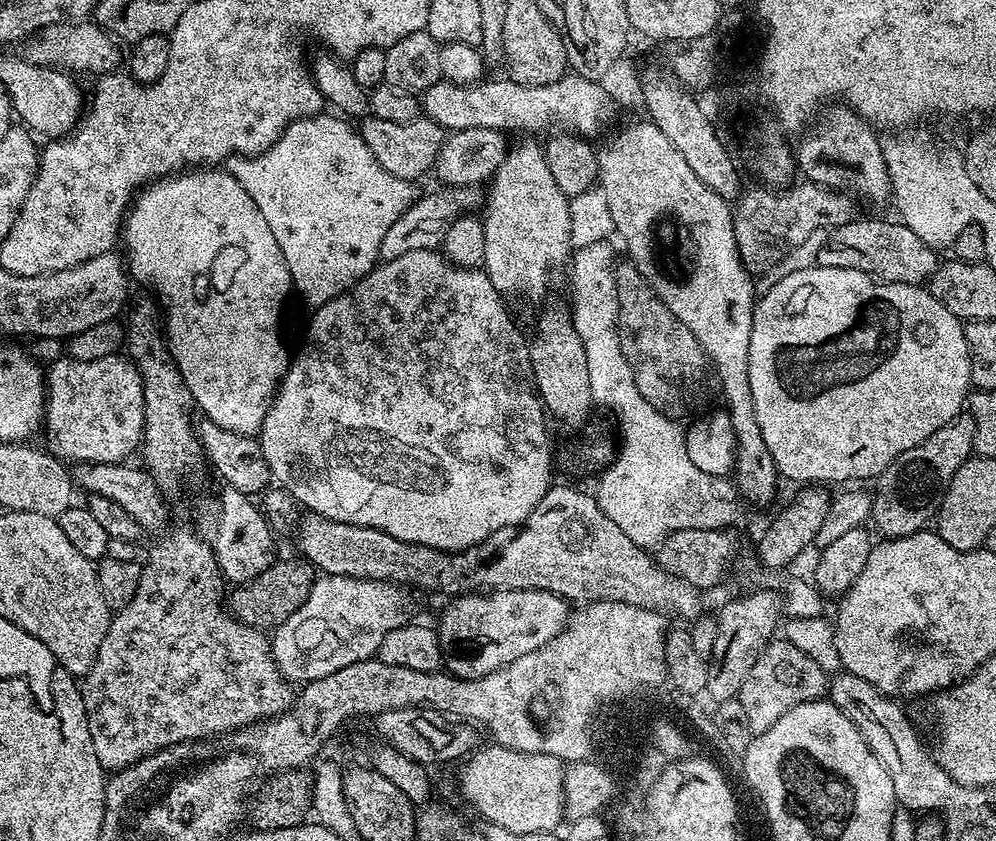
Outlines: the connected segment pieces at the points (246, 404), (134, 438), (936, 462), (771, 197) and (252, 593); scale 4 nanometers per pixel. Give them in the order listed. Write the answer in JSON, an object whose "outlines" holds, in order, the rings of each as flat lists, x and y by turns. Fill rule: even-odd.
{"outlines":[[[188,170,183,174,173,175,171,178,161,178,145,187,135,197,130,211,126,216,126,223,122,228,122,240,128,243,126,264,133,277,141,276,155,290,159,303,162,305,162,316,166,321,166,339,168,348,172,351,174,362,190,390,195,407,204,411,203,415,218,426,226,430,234,430,238,434,256,436,262,422,268,413,268,406,272,403,290,363,290,352,284,349,284,340,280,337,280,311,288,300,288,292,293,291,290,270,286,266,286,258,282,258,282,249,278,247,274,233,266,218,262,218,262,210,254,206,254,198,238,186,238,182,226,170]],[[113,354,93,360,75,360,65,355,46,372,46,428,52,431,55,451,61,457,70,456,76,462,119,464,139,449,144,435,144,383,140,371,124,354]],[[961,414,946,426,934,430,924,444,898,454,898,458,894,458,894,462,890,462,890,466,886,466,886,470,882,470,874,480,876,492,871,493,870,520,873,525,876,523,875,531,880,531,879,535,884,538,909,536,921,531,927,525,924,523,927,520,929,523,940,509,950,478,954,478,954,470,973,455,973,442,974,418]],[[804,182,801,188,788,186,783,190,763,187,752,188,749,192,747,189,734,204,732,225,736,249,741,260,748,266,752,266,756,256,762,255,763,252,768,256,783,258,809,234,825,227,823,224,828,220,828,212,836,216,844,208,844,200,839,196,839,191,829,190,817,183]],[[294,556,284,560,278,558,255,579,233,589,235,592,230,596,231,611,246,624,259,628,274,628,304,604,315,579,316,569,303,557]]]}

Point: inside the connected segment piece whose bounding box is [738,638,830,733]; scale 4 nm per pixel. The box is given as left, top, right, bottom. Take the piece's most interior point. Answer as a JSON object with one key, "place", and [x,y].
{"place":[782,677]}

